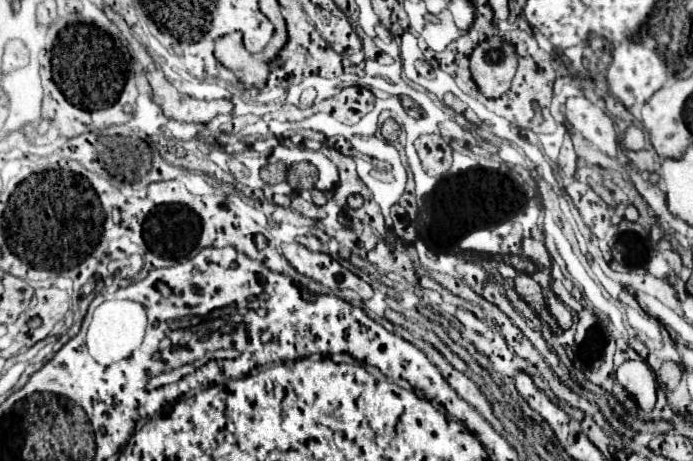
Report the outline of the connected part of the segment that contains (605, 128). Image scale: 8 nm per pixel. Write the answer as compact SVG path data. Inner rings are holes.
M570 97L566 101L566 119L590 143L618 159L618 135L608 113L592 105L586 97Z

